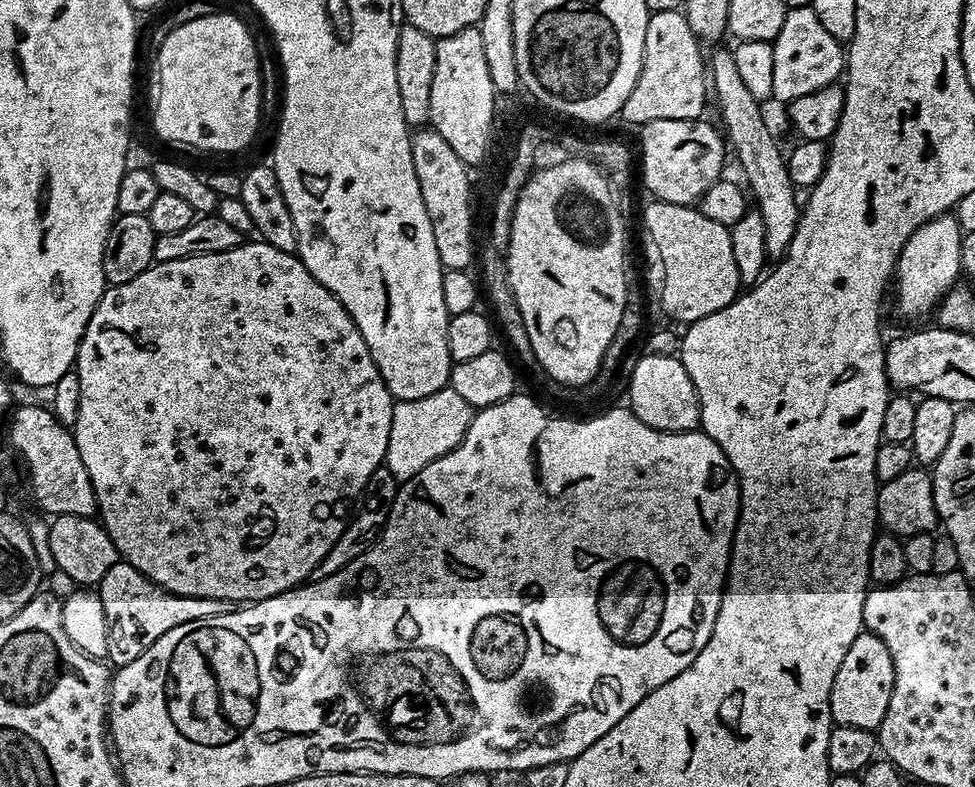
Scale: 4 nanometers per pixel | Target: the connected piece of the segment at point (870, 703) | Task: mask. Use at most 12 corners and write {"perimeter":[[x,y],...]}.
{"perimeter":[[873,632],[846,650],[830,690],[833,725],[879,729],[894,662]]}

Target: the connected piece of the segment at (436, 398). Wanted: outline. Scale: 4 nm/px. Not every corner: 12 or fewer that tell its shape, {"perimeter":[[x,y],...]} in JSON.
{"perimeter":[[446,386],[396,400],[384,464],[398,482],[464,441],[470,402]]}

